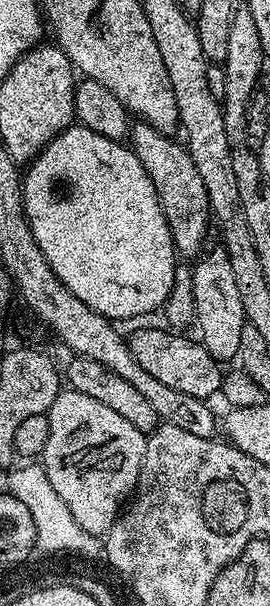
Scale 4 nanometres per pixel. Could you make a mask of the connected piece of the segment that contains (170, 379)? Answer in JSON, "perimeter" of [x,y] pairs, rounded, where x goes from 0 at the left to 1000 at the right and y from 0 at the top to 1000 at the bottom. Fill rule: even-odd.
{"perimeter":[[[626,541],[600,543],[511,543],[496,551],[478,551],[474,568],[504,599],[548,612],[574,625],[593,625],[607,639],[637,639],[652,645],[681,645],[681,652],[778,658],[804,650],[822,639],[830,609],[796,596],[781,583],[748,571],[744,561],[704,553],[678,553]]]}

